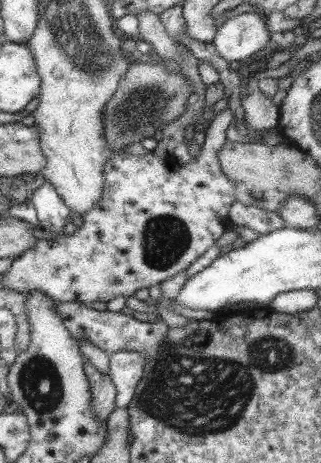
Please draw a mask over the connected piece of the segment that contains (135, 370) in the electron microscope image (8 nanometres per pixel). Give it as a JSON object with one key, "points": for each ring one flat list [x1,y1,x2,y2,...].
{"points":[[108,352,108,375,112,385,115,387,114,407,126,408,128,402,132,399,135,385,138,379,142,377,142,367,144,367,143,355,138,352]]}

